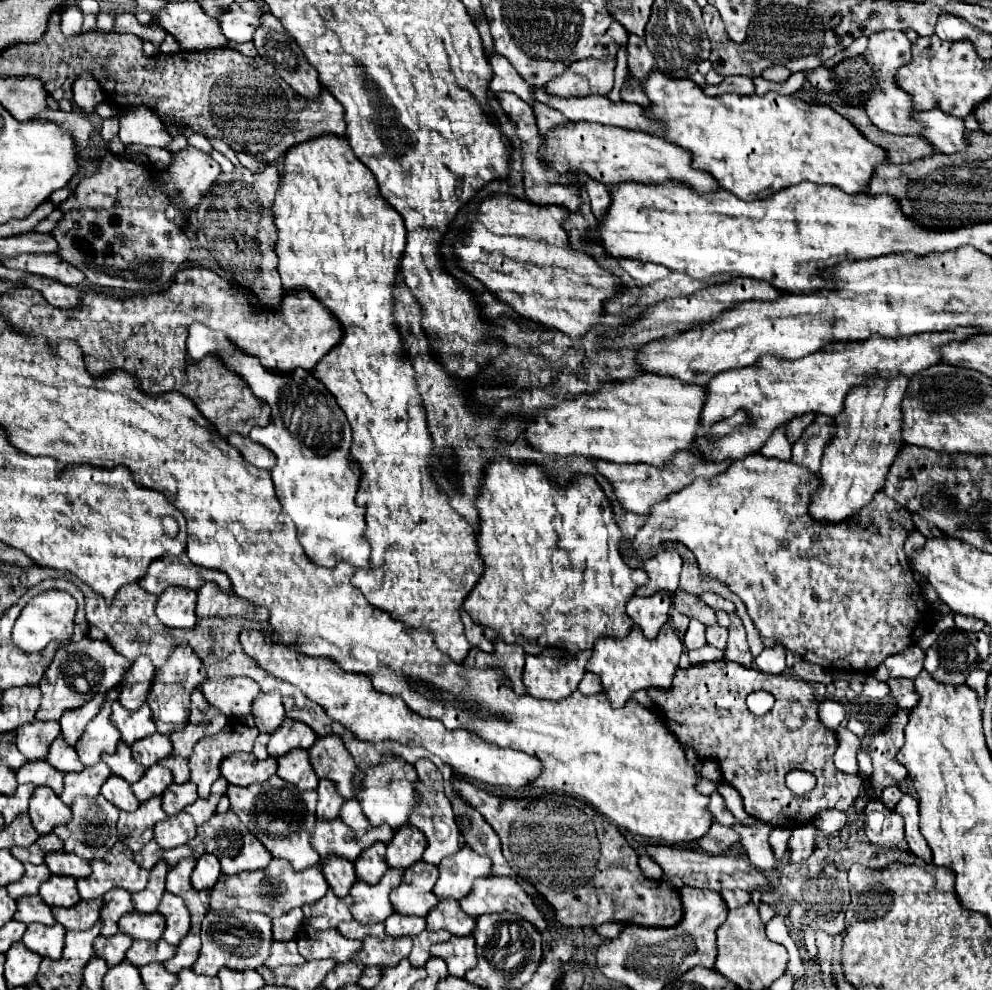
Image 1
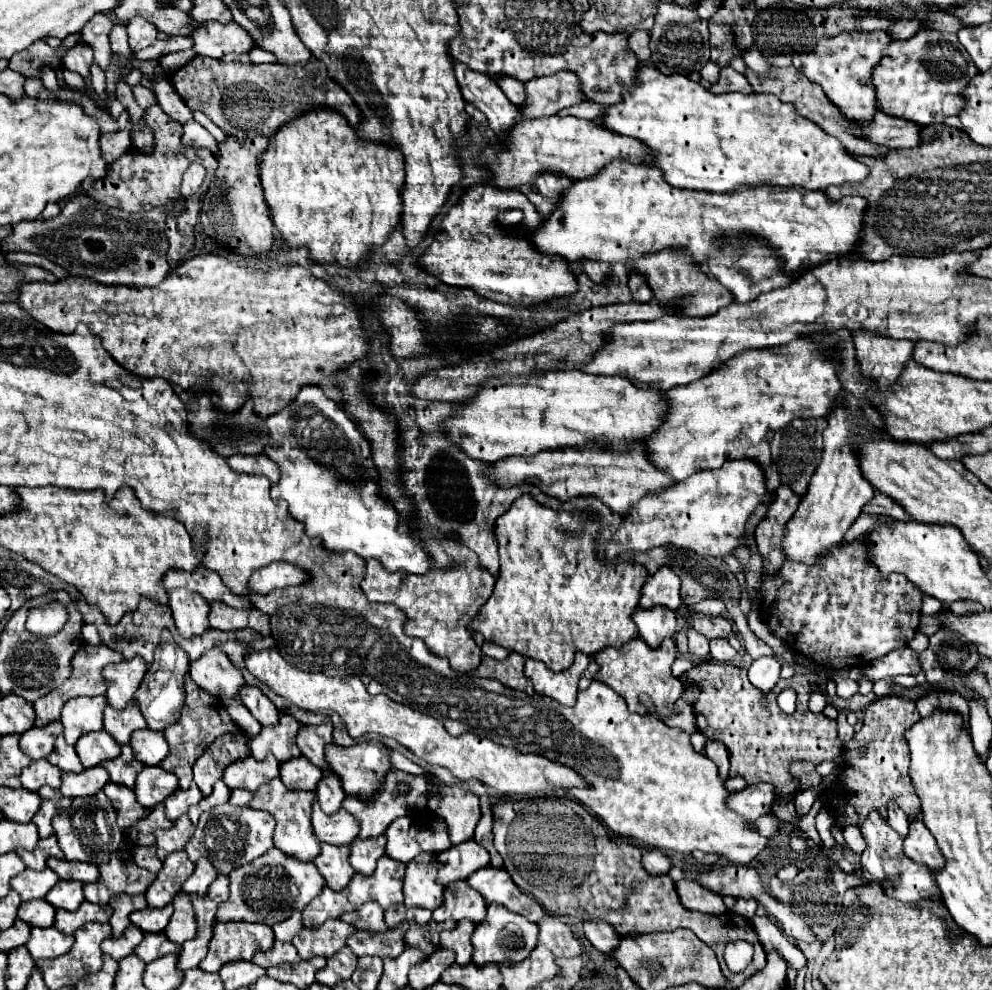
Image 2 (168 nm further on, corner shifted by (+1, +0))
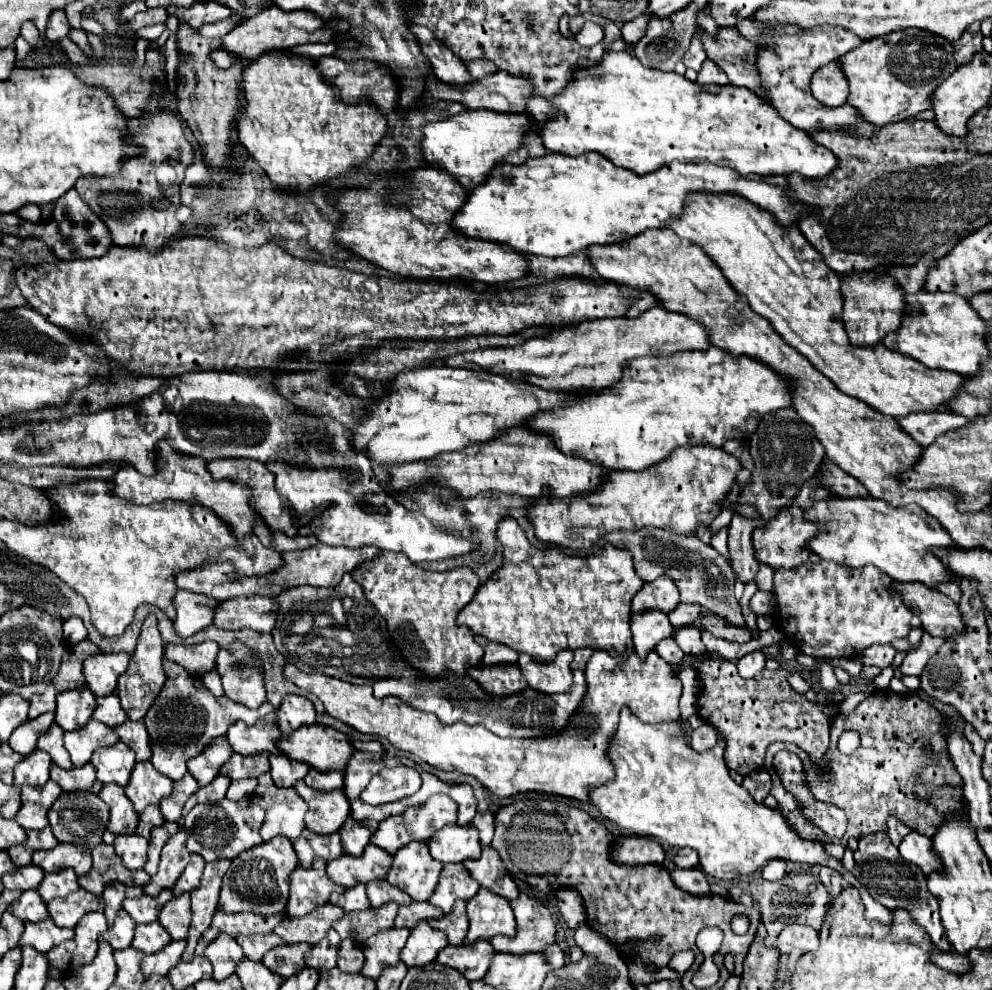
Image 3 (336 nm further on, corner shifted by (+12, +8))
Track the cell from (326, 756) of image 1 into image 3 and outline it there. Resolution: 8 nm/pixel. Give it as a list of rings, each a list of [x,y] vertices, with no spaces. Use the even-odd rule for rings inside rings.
[[[287,695],[279,709],[279,729],[283,725],[283,735],[291,735],[293,729],[315,723],[315,707],[309,699],[299,695]]]

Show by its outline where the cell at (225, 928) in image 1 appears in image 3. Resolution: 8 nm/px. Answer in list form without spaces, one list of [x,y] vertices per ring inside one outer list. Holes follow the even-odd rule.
[[[217,911],[213,915],[213,923],[209,927],[209,931],[205,931],[205,935],[199,939],[195,955],[203,955],[203,951],[207,949],[207,945],[217,937],[217,935],[229,935],[229,937],[237,937],[237,935],[255,935],[255,933],[269,933],[275,929],[275,925],[281,921],[281,915],[253,915],[253,913],[221,913]]]

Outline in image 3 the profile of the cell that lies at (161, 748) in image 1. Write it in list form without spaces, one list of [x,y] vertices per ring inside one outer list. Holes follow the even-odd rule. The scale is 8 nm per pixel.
[[[125,721],[113,729],[119,735],[119,739],[135,751],[137,761],[151,759],[151,739],[149,739],[149,733],[147,733],[147,727],[143,721],[137,721],[137,723]]]

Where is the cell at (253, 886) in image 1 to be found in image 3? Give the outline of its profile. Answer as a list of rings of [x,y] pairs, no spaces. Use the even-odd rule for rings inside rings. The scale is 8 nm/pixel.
[[[275,837],[267,843],[261,843],[231,861],[231,869],[225,873],[221,899],[217,909],[223,913],[259,913],[275,915],[285,909],[289,897],[289,877],[297,869],[299,859],[293,851],[293,845],[285,837]]]

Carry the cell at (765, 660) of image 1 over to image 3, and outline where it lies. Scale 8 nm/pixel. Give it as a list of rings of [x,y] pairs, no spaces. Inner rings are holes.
[[[761,651],[747,653],[745,657],[741,657],[737,661],[737,669],[739,669],[739,675],[743,679],[751,679],[751,677],[759,675],[765,669],[765,655]]]

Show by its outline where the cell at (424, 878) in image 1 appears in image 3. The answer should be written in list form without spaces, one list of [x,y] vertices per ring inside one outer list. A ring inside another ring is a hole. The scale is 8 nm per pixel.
[[[409,843],[397,851],[387,881],[405,891],[413,901],[427,901],[433,895],[443,865],[429,855],[427,843]]]

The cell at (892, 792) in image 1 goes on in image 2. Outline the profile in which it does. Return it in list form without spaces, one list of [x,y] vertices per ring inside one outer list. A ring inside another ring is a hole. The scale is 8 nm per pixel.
[[[890,803],[888,805],[888,823],[890,827],[900,833],[902,837],[908,835],[908,827],[910,827],[910,817],[896,805],[896,803]]]

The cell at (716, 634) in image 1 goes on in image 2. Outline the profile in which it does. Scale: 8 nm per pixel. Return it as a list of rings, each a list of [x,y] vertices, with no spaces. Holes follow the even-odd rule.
[[[710,639],[710,655],[720,663],[730,663],[736,655],[736,649],[726,639]]]

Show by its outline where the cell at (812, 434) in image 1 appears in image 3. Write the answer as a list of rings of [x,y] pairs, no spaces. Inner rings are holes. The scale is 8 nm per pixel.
[[[761,563],[761,565],[759,565],[759,573],[757,573],[755,581],[757,581],[757,587],[759,587],[759,589],[773,591],[773,567],[769,567],[769,565]]]

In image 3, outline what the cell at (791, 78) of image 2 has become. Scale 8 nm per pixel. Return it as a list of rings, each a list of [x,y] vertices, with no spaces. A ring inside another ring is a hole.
[[[721,27],[715,37],[703,33],[701,39],[707,57],[727,73],[731,85],[747,87],[759,97],[765,95],[765,89],[761,87],[761,75],[757,71],[757,43],[741,37],[735,27]]]

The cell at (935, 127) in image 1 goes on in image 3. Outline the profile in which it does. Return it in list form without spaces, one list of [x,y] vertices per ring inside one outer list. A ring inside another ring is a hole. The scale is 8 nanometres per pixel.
[[[813,27],[795,37],[795,57],[781,57],[771,47],[761,49],[763,53],[757,57],[757,67],[771,105],[777,107],[779,115],[785,117],[793,127],[799,127],[803,131],[843,131],[845,135],[853,135],[853,125],[863,121],[861,113],[849,103],[841,107],[821,105],[809,91],[809,75],[859,45],[861,39],[857,39],[857,35],[849,35],[849,31],[841,31],[841,27]]]

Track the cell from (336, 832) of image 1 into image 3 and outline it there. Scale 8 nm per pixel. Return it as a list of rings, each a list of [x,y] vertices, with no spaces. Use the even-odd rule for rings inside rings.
[[[305,781],[295,783],[295,791],[307,801],[309,811],[305,815],[307,829],[319,835],[337,833],[349,817],[349,801],[341,791],[331,791],[329,795],[313,791]]]

